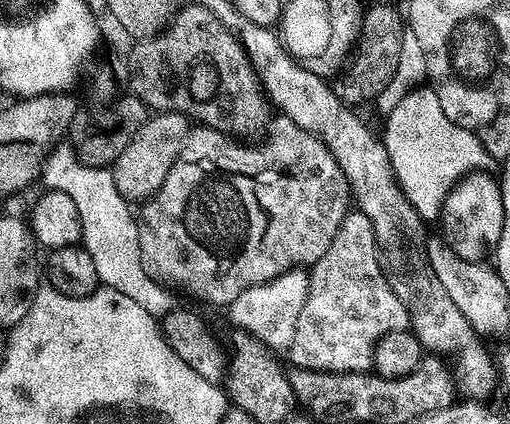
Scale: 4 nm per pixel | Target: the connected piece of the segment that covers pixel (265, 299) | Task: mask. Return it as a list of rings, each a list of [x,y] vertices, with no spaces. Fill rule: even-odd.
[[[304,269],[289,270],[273,281],[241,292],[227,307],[229,320],[237,331],[252,335],[271,350],[290,349],[294,342],[295,324],[306,302],[308,287],[308,273]]]

